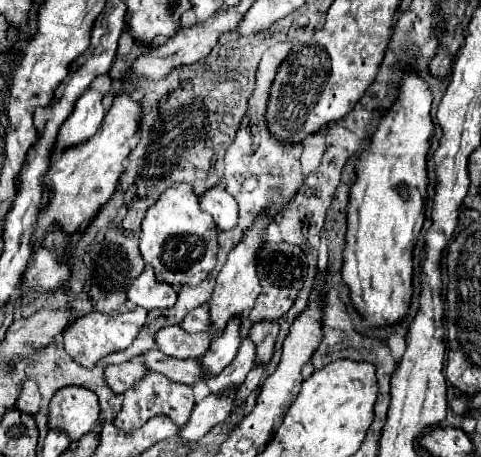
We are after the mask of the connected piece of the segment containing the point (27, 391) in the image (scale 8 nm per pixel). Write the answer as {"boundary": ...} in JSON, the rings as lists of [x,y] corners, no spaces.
{"boundary":[[[27,379],[23,383],[19,401],[17,401],[17,409],[27,413],[27,415],[37,415],[37,411],[41,409],[41,393],[37,391],[37,383],[33,379]]]}

